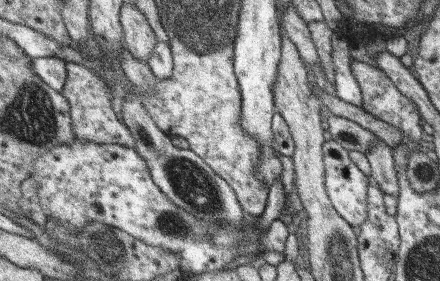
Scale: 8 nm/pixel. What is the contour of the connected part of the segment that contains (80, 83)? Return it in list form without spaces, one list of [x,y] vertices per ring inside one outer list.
[[[65,62],[66,77],[61,93],[70,103],[69,116],[71,117],[71,129],[75,139],[85,139],[93,143],[108,143],[132,148],[134,142],[126,134],[123,122],[113,116],[110,108],[111,95],[104,82],[83,65]]]

